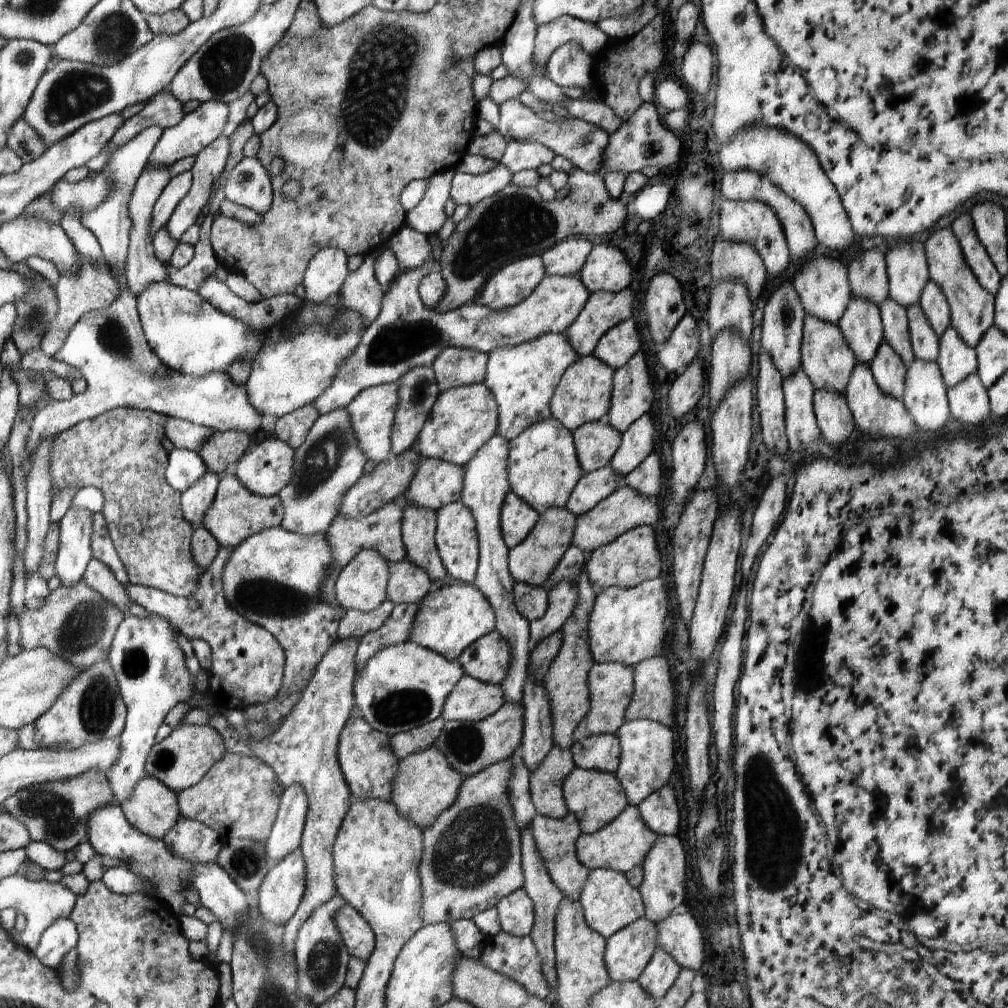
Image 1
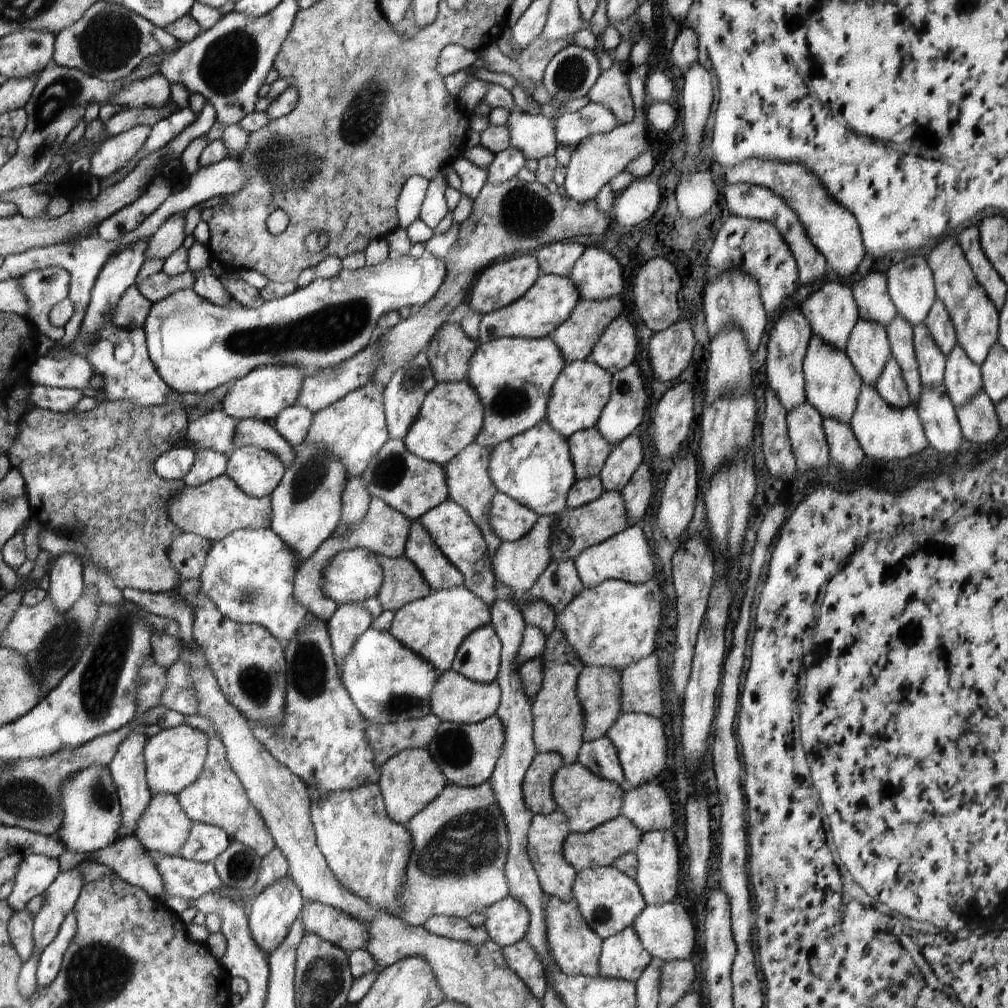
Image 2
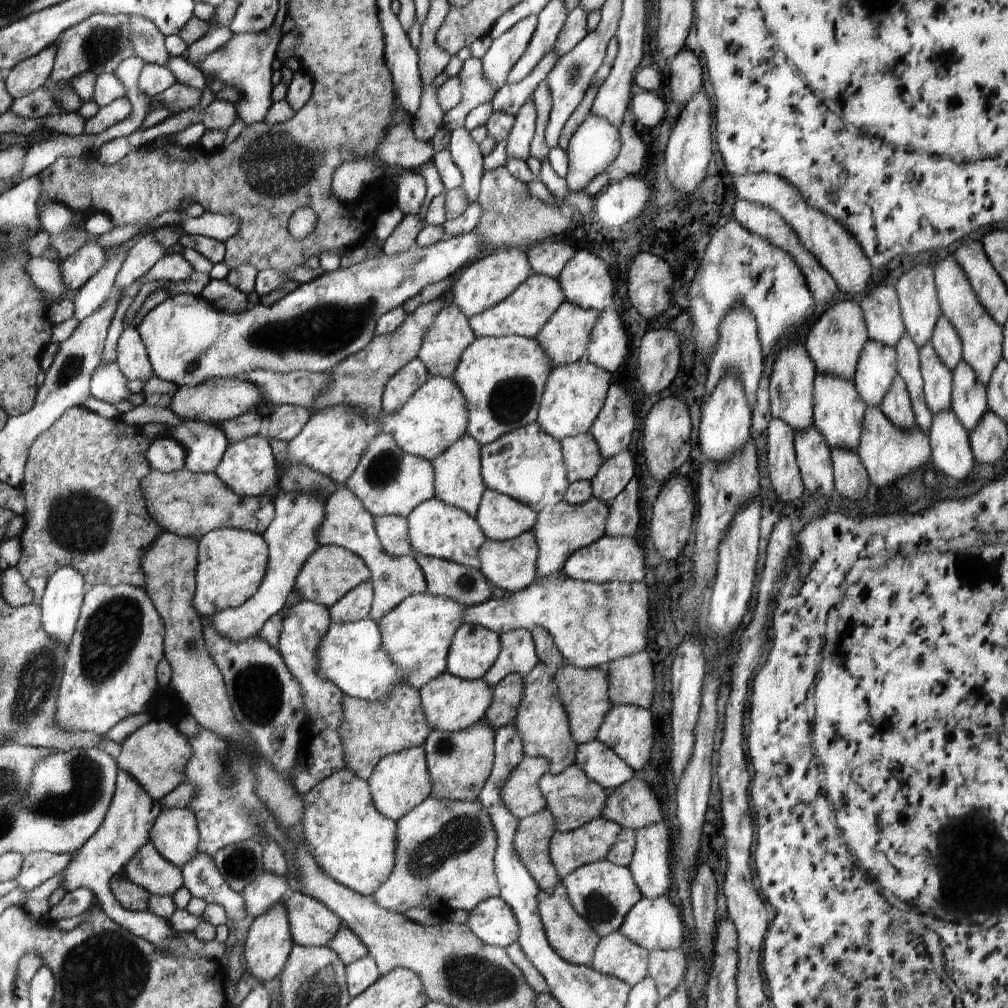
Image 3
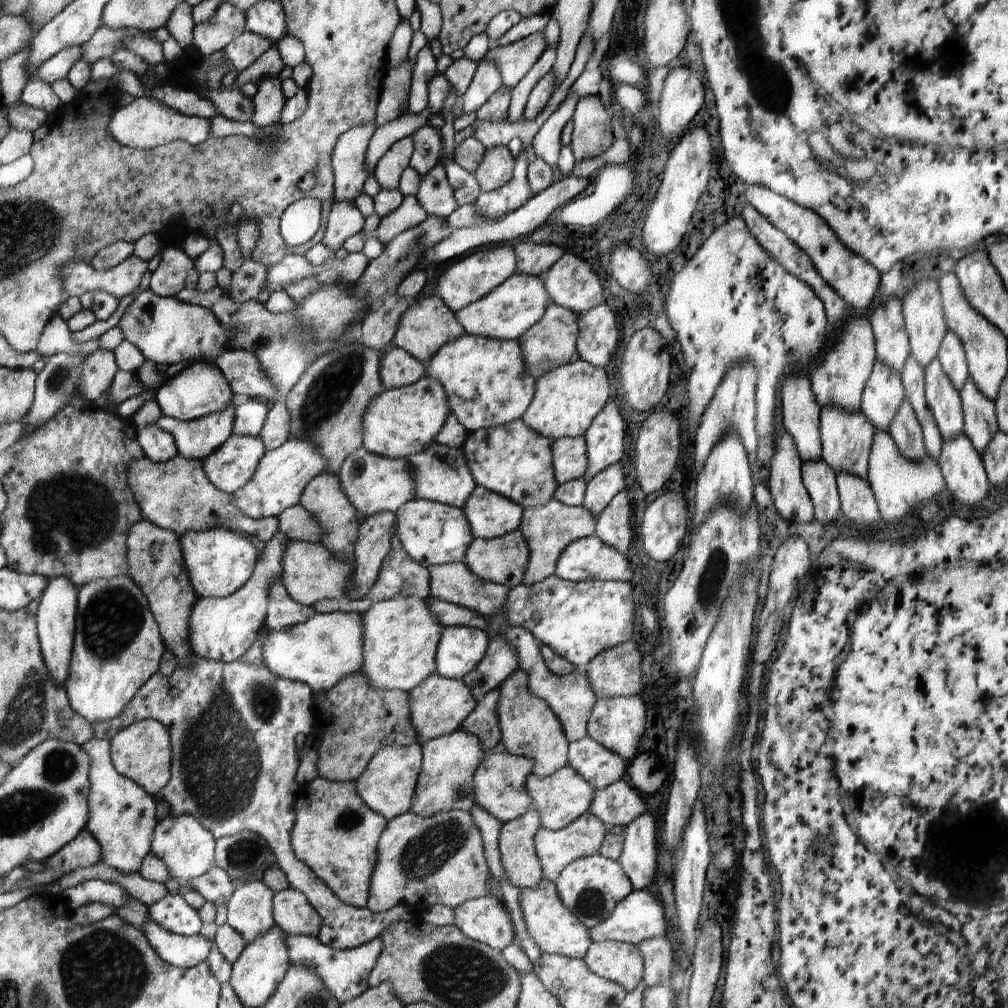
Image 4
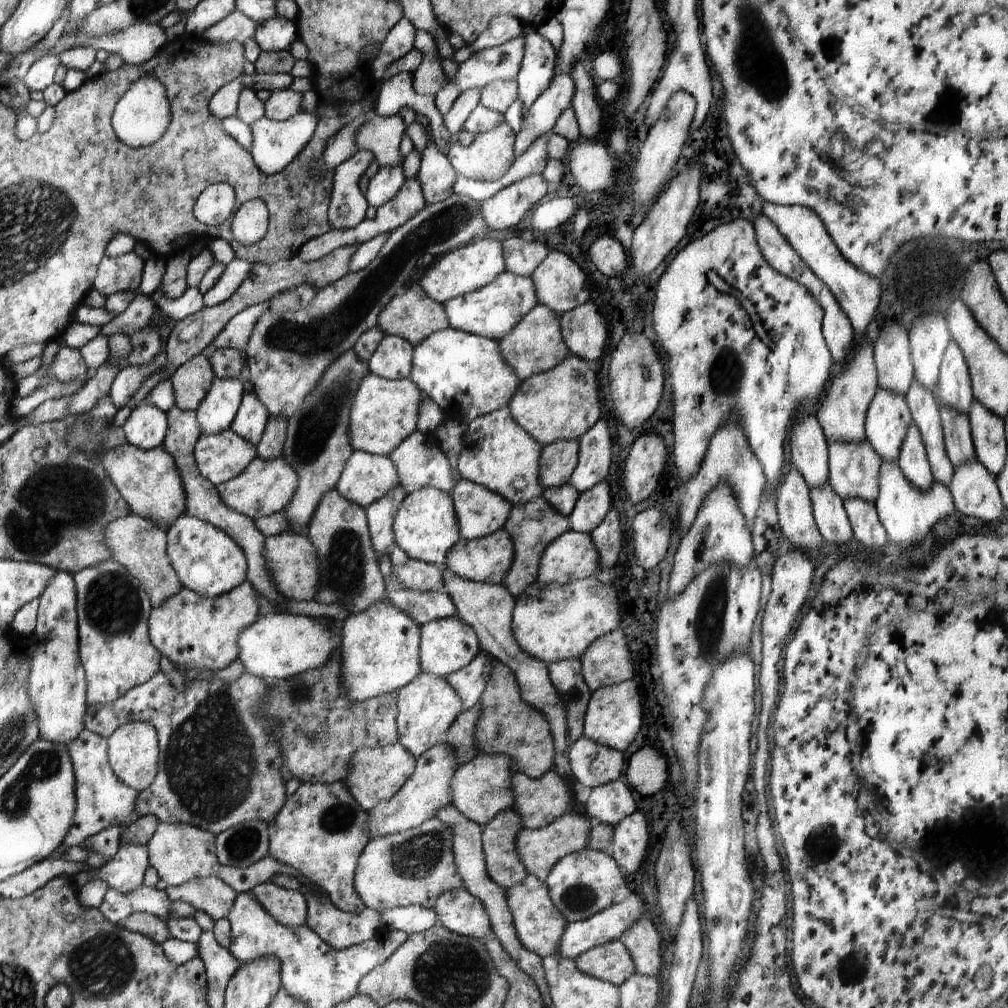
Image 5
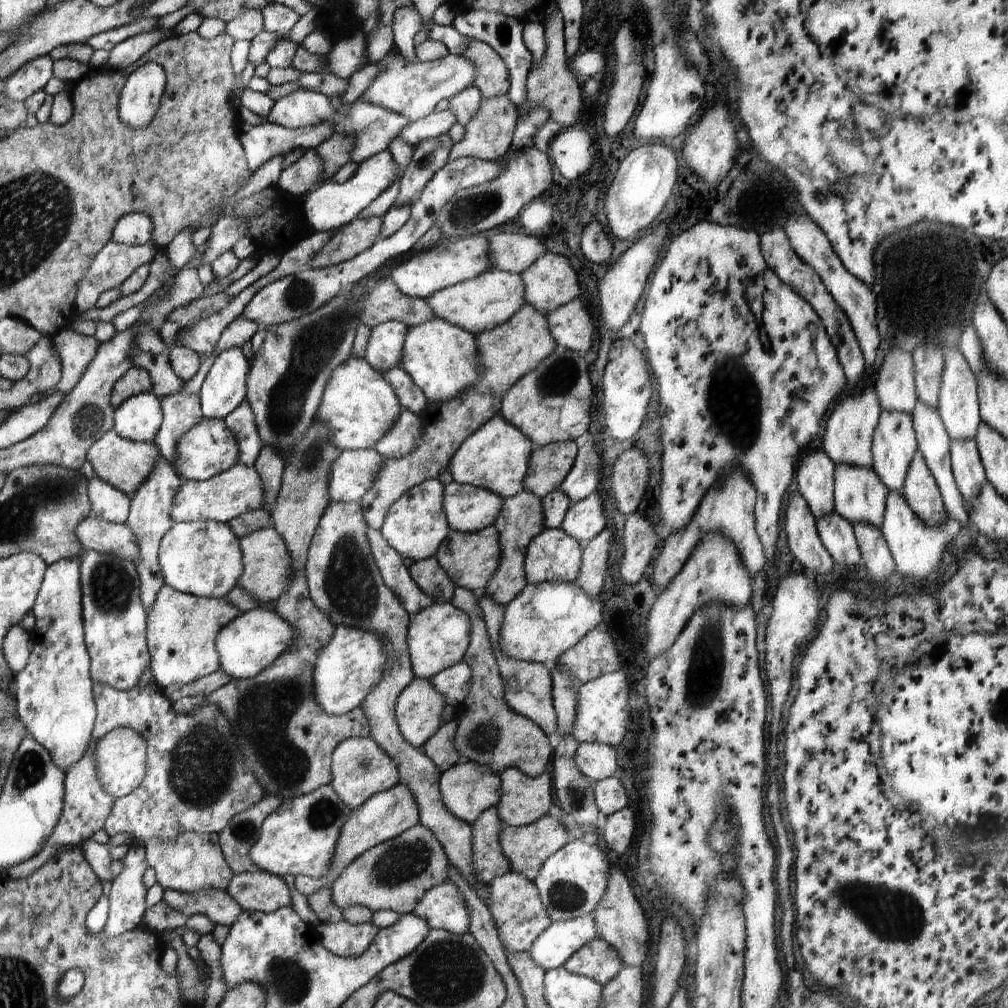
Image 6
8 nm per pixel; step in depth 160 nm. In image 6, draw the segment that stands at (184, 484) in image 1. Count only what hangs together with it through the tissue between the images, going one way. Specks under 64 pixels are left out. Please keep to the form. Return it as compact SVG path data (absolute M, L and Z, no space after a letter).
M152 392L131 396L114 411L113 417L113 429L121 437L152 443L163 424L162 400Z

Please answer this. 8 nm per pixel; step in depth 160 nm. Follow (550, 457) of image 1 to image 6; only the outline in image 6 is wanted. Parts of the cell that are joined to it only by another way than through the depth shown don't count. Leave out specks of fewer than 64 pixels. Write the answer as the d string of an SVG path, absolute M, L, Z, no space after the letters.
M496 414L470 435L450 461L453 480L460 484L488 489L506 500L524 490L524 479L530 470L531 452L534 445L519 428L500 414Z

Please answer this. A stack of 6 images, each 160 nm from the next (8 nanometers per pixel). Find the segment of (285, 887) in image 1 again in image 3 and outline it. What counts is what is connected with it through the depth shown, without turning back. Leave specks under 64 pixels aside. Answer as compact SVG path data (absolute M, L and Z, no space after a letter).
M288 894L280 899L271 910L263 912L262 915L254 919L250 924L246 939L243 940L244 958L248 963L248 968L250 969L250 972L254 974L256 981L260 981L264 984L269 984L272 979L276 979L282 974L288 963L291 948L294 946L294 937L291 935L290 916L288 914L287 906L285 905L286 898L288 898Z

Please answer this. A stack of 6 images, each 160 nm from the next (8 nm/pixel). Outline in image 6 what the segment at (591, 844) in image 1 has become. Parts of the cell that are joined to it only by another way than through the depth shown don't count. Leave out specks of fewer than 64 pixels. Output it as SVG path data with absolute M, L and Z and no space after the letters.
M552 813L546 814L542 819L526 827L510 827L504 825L504 830L500 836L502 840L503 852L512 862L512 870L527 876L533 881L542 871L543 864L566 846L570 841L570 833L567 832L566 824L562 824L559 818Z

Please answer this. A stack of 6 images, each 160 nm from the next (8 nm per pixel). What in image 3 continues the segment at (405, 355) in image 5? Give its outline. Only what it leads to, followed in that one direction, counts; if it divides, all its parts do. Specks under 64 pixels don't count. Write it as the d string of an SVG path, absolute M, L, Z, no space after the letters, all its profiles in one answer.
M416 357L398 374L392 376L383 392L382 413L393 415L408 402L408 399L430 378L427 365Z

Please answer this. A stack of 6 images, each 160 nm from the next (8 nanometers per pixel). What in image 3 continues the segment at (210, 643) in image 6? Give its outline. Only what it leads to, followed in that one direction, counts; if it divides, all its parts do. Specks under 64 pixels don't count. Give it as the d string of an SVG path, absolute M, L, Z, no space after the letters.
M281 489L275 496L274 505L275 518L267 528L266 534L263 535L270 549L270 563L267 564L266 579L259 586L259 590L242 606L224 609L210 618L211 625L218 633L236 642L255 638L271 616L284 610L304 563L320 546L316 541L316 531L320 528L326 514L324 509L326 504L322 497L306 491L286 492Z

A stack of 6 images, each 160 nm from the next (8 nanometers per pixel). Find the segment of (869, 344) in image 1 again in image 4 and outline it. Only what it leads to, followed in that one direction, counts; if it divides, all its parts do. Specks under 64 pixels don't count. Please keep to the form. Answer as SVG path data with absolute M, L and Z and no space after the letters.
M877 360L864 387L859 408L875 430L889 432L890 423L905 396L901 374Z

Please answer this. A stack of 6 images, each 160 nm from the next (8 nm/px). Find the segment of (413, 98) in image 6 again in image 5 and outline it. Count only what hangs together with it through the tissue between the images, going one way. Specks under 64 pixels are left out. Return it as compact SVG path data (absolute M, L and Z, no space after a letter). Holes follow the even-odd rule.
M416 30L414 48L422 53L422 63L413 72L412 87L418 95L435 96L446 86L446 74L440 58L437 56L436 44L431 34ZM523 36L495 48L475 51L458 66L456 84L460 92L470 88L484 88L498 80L515 80L520 71L523 53Z

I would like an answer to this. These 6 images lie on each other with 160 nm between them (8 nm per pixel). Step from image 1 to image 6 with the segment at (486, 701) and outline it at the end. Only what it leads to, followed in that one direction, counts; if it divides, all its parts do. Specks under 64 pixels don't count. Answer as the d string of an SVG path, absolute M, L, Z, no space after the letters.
M415 677L396 704L396 720L404 738L420 750L440 728L447 700L429 679Z

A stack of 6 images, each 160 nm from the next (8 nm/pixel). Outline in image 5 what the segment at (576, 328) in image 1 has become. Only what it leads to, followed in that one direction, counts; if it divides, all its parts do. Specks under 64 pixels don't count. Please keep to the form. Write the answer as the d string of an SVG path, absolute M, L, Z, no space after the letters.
M540 303L520 320L513 332L496 341L496 344L499 344L499 352L503 359L515 370L521 382L537 373L555 368L556 364L566 358L568 351L566 342L563 341L559 315Z

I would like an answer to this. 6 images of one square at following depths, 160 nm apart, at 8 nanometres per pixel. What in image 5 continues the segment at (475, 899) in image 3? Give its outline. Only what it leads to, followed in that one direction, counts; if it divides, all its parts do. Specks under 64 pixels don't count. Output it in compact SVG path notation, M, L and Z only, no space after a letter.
M434 817L411 831L372 837L362 850L355 871L355 889L363 904L378 913L386 908L433 908L444 892L461 887L463 878L455 865L452 830Z

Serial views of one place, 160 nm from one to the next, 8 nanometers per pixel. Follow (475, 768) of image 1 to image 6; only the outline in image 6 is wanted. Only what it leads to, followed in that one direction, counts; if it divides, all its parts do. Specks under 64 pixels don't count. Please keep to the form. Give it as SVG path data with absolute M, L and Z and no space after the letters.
M398 783L387 791L372 795L362 807L351 810L351 815L343 824L338 840L338 847L335 848L335 863L332 863L331 871L325 877L295 876L295 887L305 896L315 894L324 887L330 887L341 870L348 866L354 859L367 852L377 844L386 843L403 834L409 828L419 823L419 805L415 795L405 784Z

